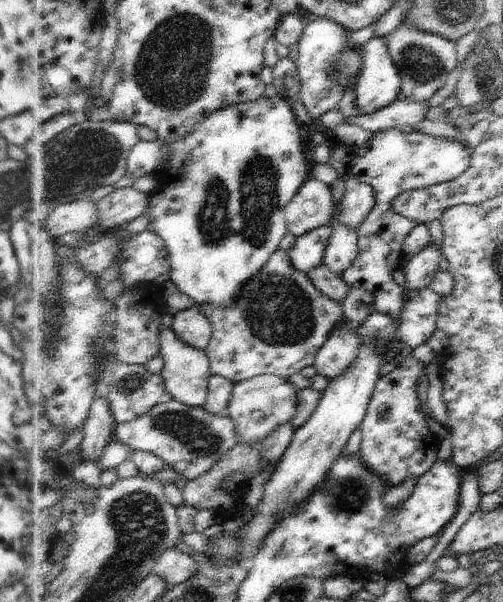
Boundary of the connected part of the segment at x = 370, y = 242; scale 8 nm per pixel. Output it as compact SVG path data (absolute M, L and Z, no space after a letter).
M404 126L404 128L384 129L376 138L372 138L368 144L356 148L357 155L352 161L349 173L356 176L360 182L368 183L375 188L376 206L368 216L368 220L363 222L359 229L359 258L354 266L343 275L344 280L352 288L360 288L366 292L372 292L376 296L376 310L378 312L392 316L400 325L404 314L404 296L407 288L398 282L394 282L394 270L398 270L398 258L404 254L404 242L406 238L414 232L414 228L421 224L416 219L410 219L394 210L394 200L408 192L408 190L420 190L420 188L430 188L453 181L462 176L471 166L475 149L466 146L465 140L455 140L452 138L440 138L432 134L424 134L418 130L418 126Z

